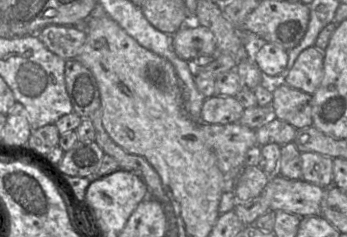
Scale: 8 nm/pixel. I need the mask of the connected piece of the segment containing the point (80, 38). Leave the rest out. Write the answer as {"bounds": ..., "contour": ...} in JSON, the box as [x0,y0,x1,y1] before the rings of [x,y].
{"bounds":[37,25,86,59],"contour":[[[48,25],[37,33],[42,43],[57,56],[76,59],[86,41],[86,29],[77,26]]]}

